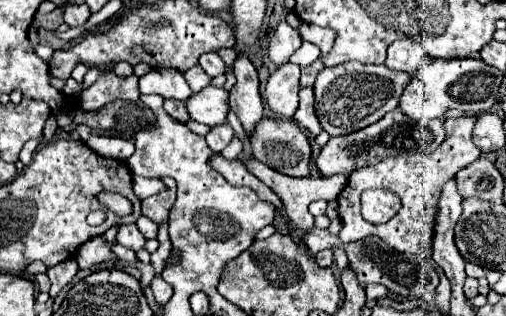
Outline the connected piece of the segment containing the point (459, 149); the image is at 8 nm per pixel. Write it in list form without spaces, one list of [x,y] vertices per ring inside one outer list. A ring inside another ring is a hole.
[[[461,116],[461,118],[447,118],[445,120],[445,142],[431,154],[423,156],[413,156],[413,158],[403,158],[403,154],[397,154],[395,158],[385,158],[377,162],[375,166],[363,166],[355,170],[355,174],[349,176],[347,186],[339,194],[341,202],[339,204],[339,216],[343,220],[343,228],[339,232],[341,242],[355,242],[359,238],[365,238],[369,234],[379,236],[385,244],[391,248],[405,252],[405,254],[423,254],[423,246],[431,246],[433,240],[433,224],[435,224],[435,214],[437,214],[437,202],[443,184],[453,178],[461,168],[469,166],[475,162],[481,152],[471,140],[473,126],[477,122],[477,116]],[[367,188],[385,188],[395,192],[401,198],[401,210],[387,222],[387,224],[371,224],[361,216],[361,204],[359,196]]]

